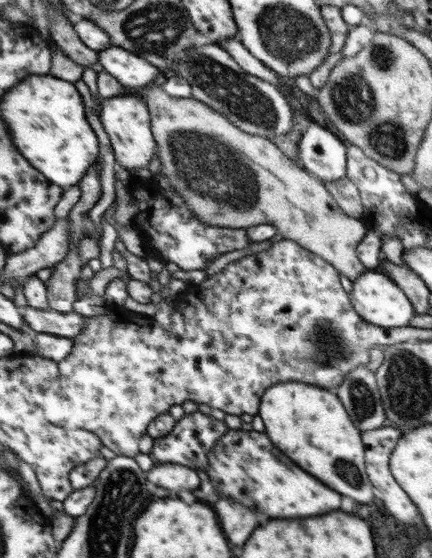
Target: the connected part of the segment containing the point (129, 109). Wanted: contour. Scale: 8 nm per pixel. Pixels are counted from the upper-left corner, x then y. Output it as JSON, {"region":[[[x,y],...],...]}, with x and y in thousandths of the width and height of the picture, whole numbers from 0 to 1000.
{"region":[[[211,122],[197,124],[190,143],[206,156],[213,174],[234,181],[231,217],[238,222],[243,237],[257,251],[257,263],[266,276],[269,296],[285,310],[301,310],[313,317],[336,312],[336,301],[345,294],[345,287],[359,280],[359,244],[350,244],[345,233],[345,201],[336,183],[322,174],[313,174],[306,165],[289,170],[271,170],[257,176],[236,176],[225,168],[225,131]]]}

